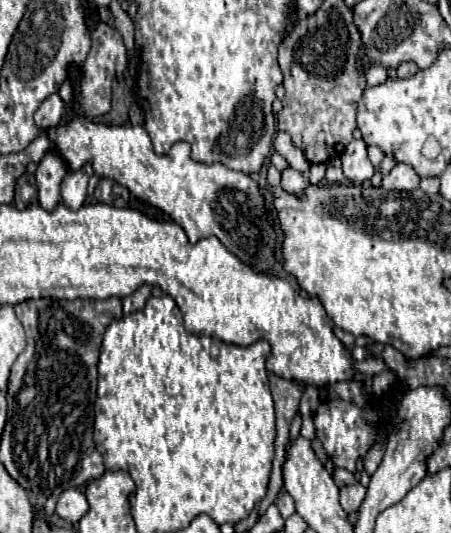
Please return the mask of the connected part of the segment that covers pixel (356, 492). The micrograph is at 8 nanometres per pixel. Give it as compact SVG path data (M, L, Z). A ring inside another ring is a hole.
M362 484L340 488L340 504L346 512L356 512L360 508L364 496L366 496L366 488Z

